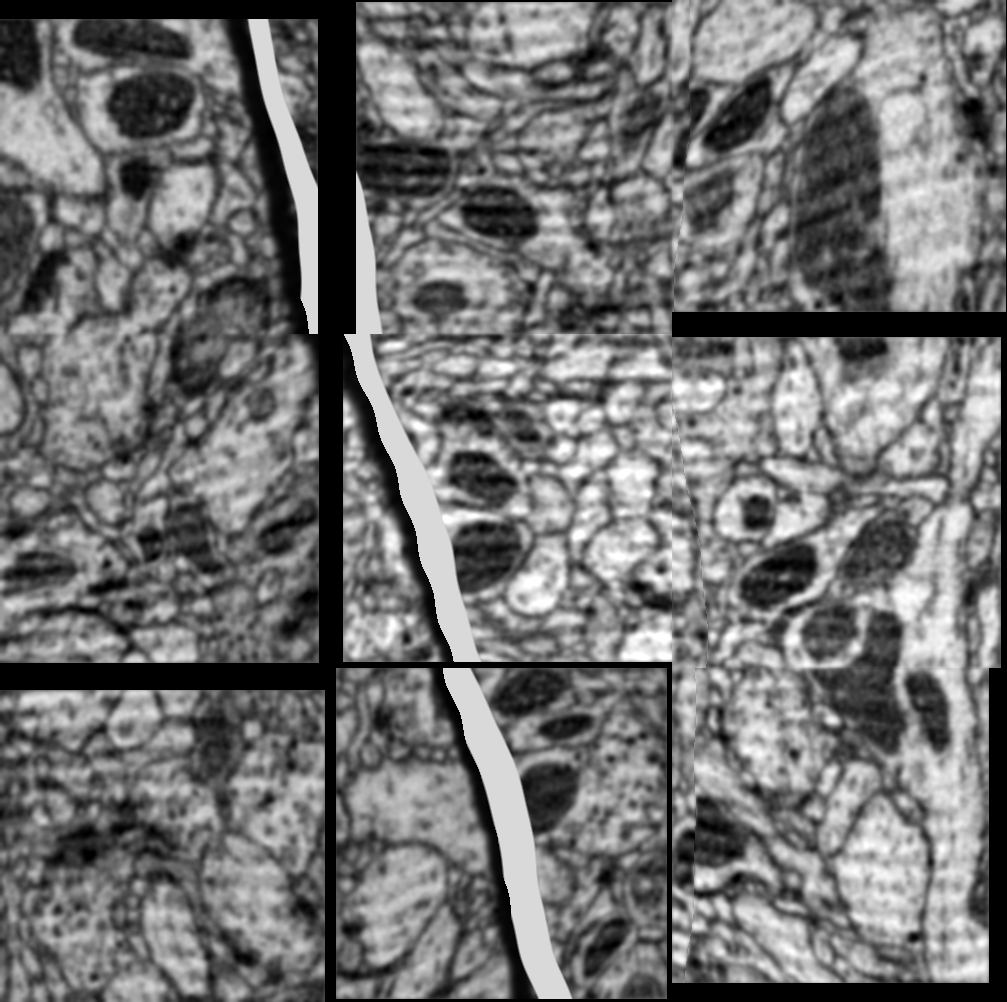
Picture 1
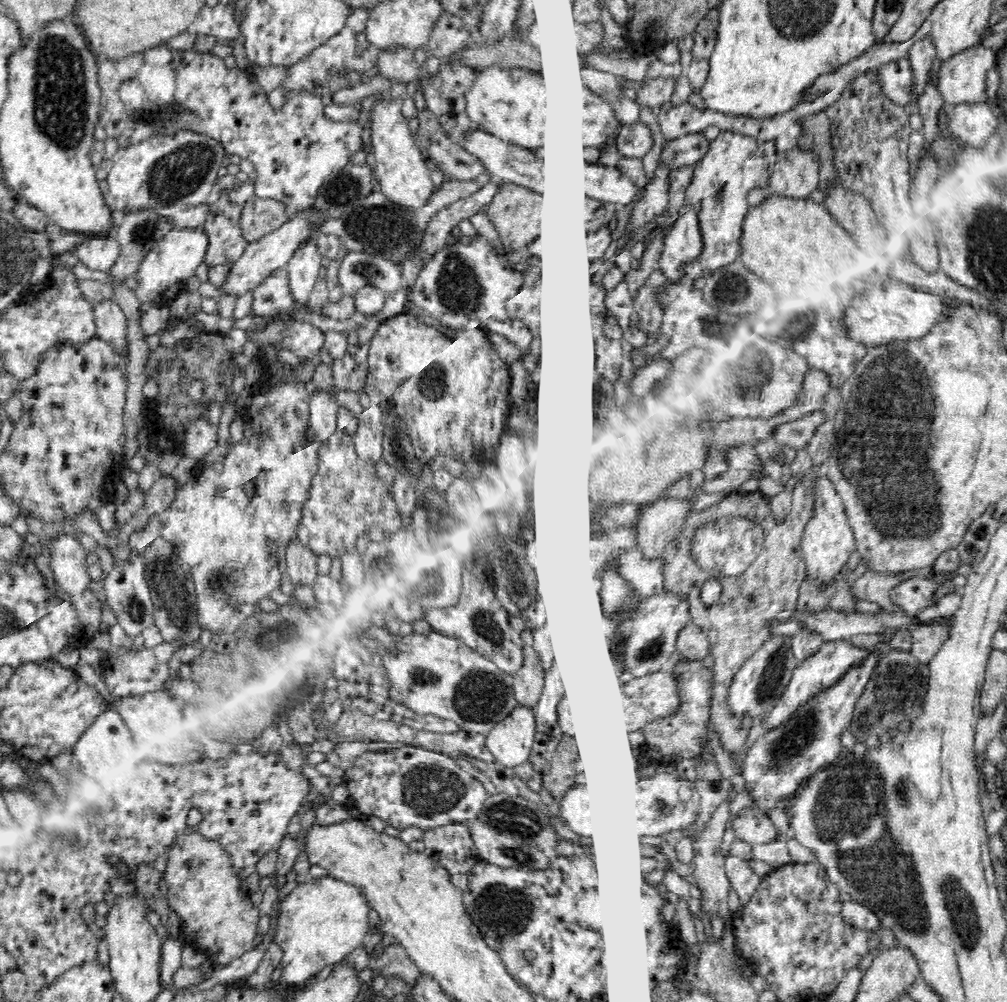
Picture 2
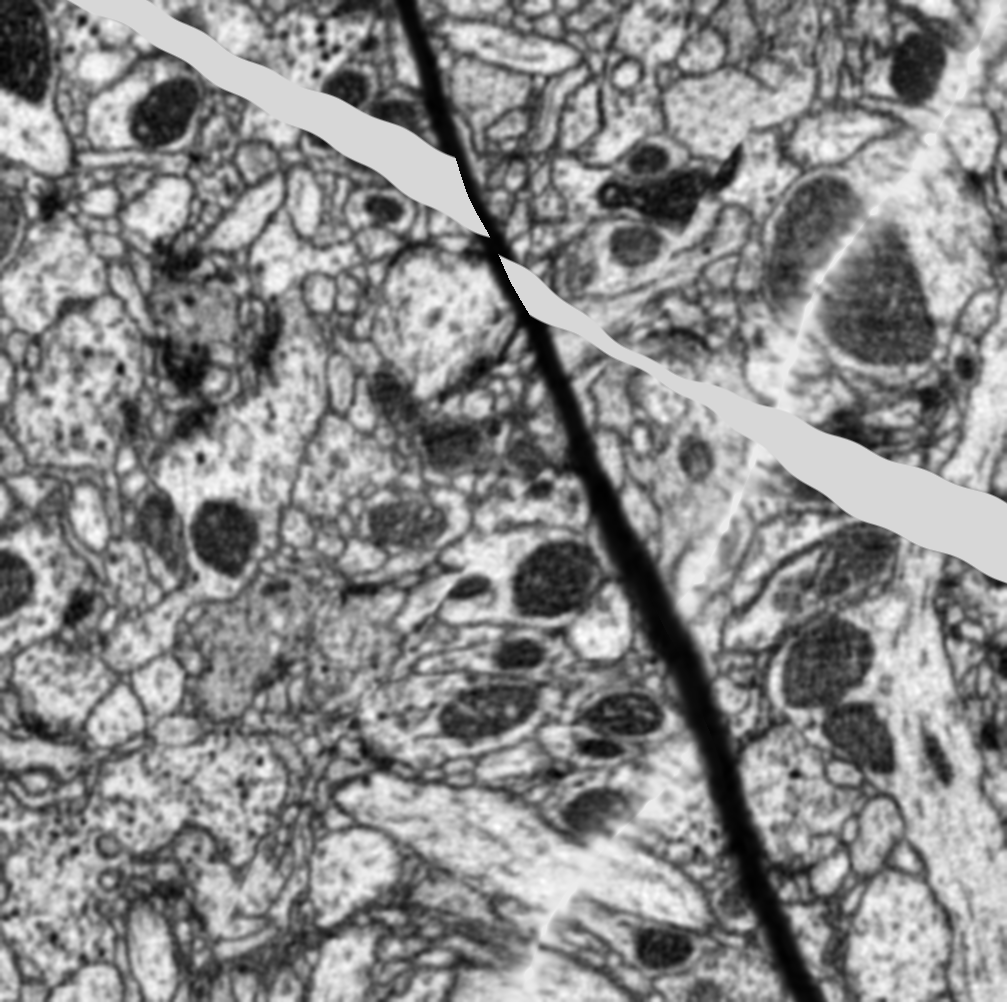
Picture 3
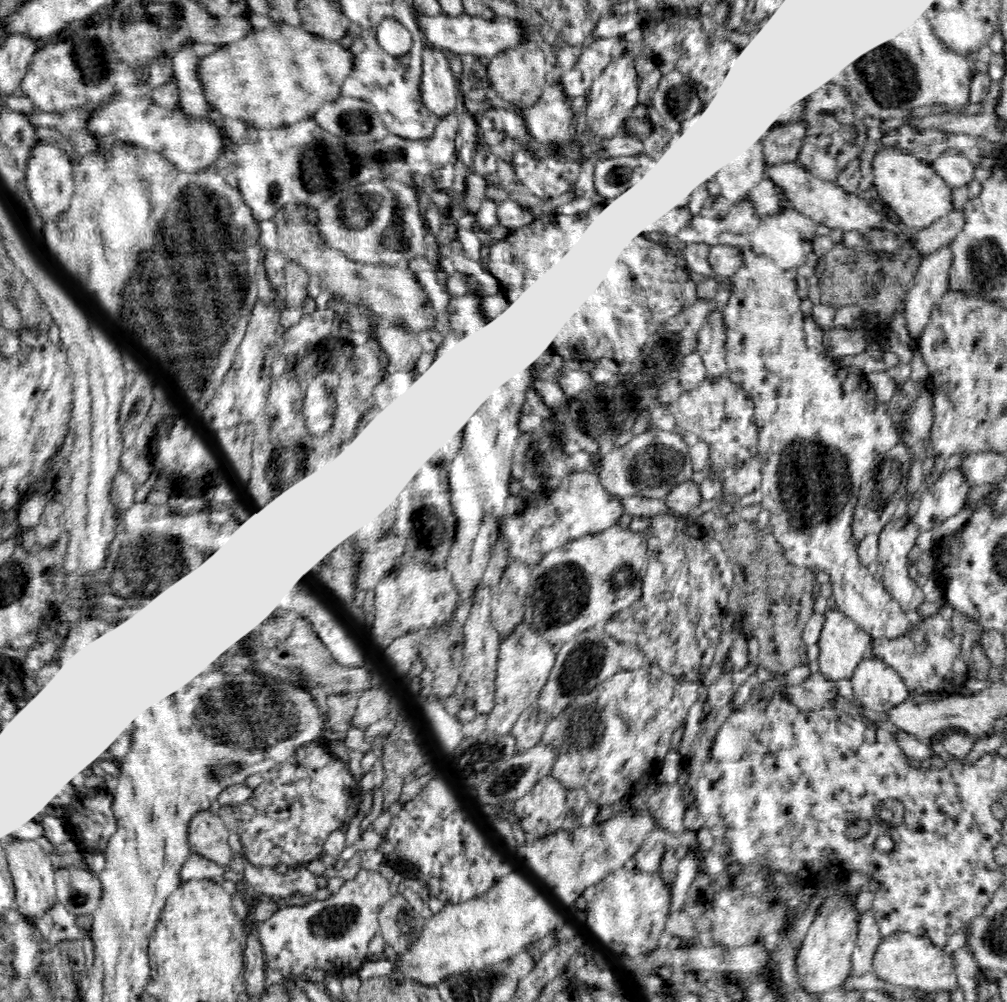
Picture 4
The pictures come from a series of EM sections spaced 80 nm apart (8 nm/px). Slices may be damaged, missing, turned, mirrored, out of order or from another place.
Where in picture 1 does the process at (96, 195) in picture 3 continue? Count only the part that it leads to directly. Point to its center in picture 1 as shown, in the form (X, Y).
(84, 215)

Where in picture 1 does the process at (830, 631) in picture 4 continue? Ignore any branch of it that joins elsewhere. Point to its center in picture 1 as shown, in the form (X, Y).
(176, 649)

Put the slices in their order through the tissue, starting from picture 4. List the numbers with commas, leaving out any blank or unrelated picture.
4, 3, 2, 1

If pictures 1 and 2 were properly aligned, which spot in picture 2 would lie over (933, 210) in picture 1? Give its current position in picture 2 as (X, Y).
(976, 459)

